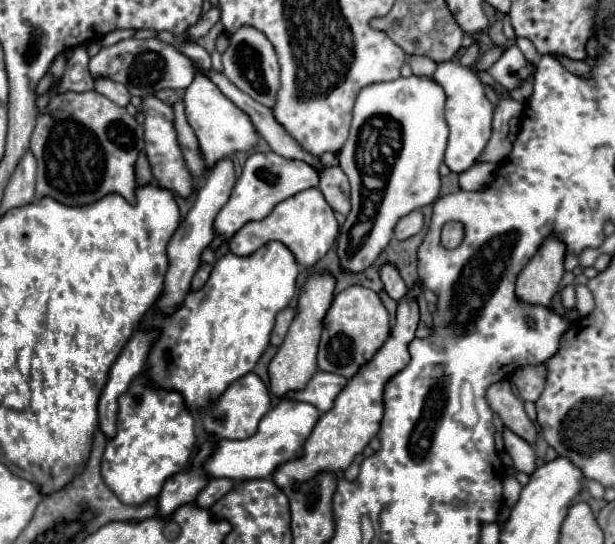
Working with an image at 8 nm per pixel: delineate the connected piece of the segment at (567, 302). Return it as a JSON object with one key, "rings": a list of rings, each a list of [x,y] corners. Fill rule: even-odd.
{"rings":[[[567,285],[561,291],[561,301],[563,301],[565,311],[575,311],[575,287],[573,285]]]}

